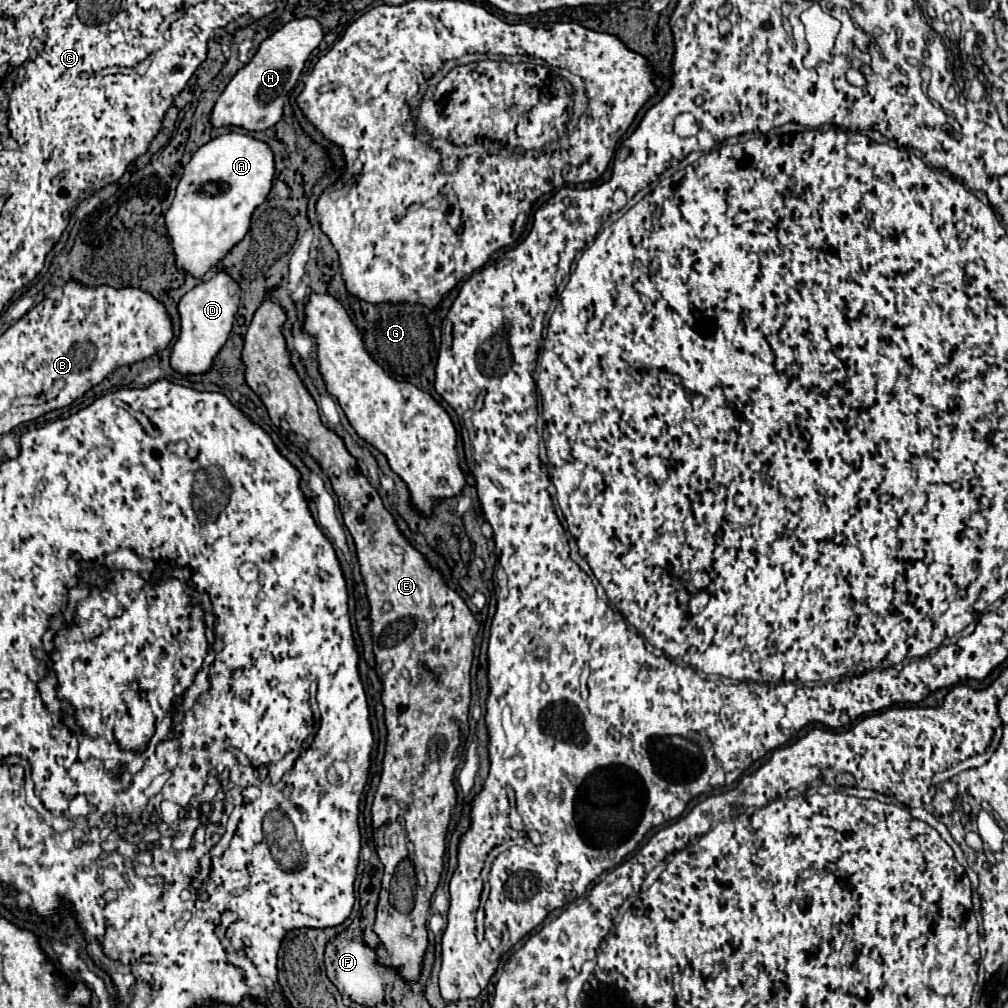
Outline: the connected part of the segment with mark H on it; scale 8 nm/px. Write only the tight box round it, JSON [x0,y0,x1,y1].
[211,17,321,131]

